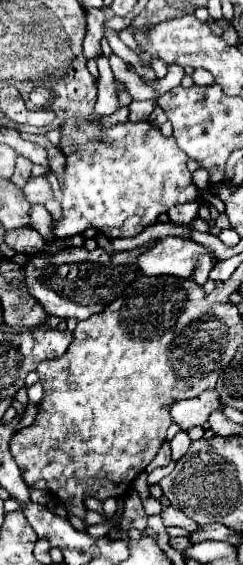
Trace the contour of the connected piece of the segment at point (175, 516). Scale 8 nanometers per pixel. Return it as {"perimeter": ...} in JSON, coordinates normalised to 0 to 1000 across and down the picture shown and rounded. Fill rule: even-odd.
{"perimeter":[[[687,896],[687,899],[671,899],[671,906],[663,906],[663,917],[671,917],[671,927],[679,931],[745,931],[745,935],[761,935],[761,938],[811,938],[819,931],[786,920],[786,917],[770,917],[753,906],[737,906],[720,896]]]}

